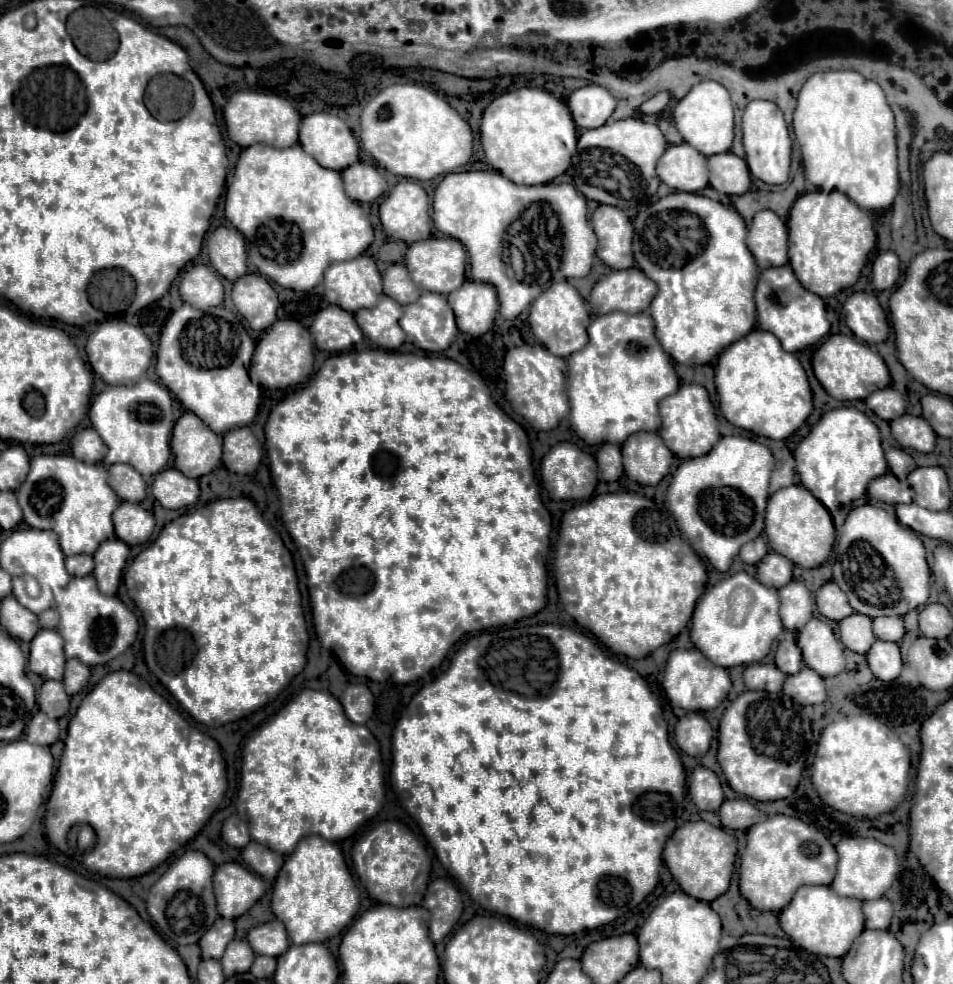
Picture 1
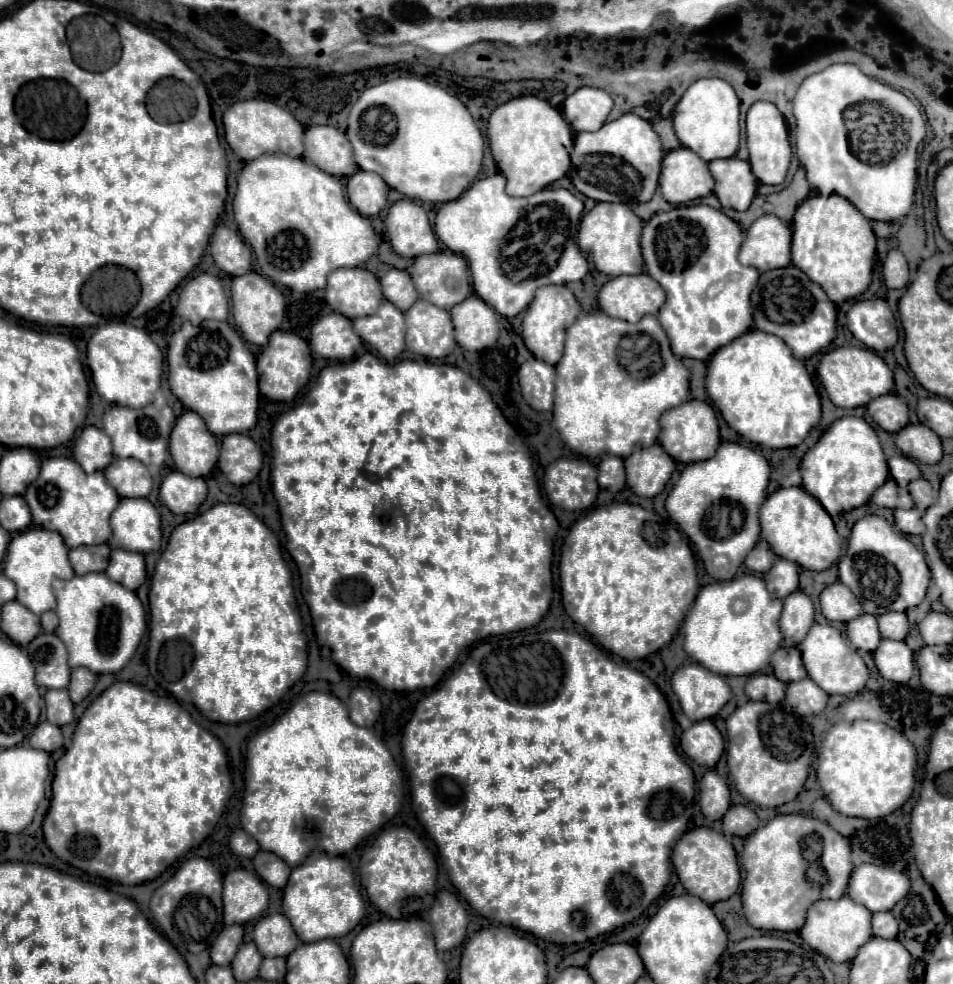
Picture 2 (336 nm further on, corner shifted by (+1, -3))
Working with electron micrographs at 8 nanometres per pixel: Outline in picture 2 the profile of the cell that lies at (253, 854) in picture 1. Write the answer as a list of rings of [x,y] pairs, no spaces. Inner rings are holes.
[[[260,851],[260,853],[256,853],[256,857],[252,859],[252,863],[254,863],[254,869],[260,875],[260,879],[264,883],[268,883],[270,887],[282,889],[286,885],[288,875],[290,875],[290,865],[286,865],[274,853]]]

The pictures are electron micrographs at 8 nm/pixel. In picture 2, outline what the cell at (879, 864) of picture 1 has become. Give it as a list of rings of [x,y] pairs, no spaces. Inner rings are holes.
[[[862,863],[854,867],[846,895],[868,907],[872,913],[878,913],[890,911],[900,899],[908,895],[908,889],[910,881],[904,873]]]

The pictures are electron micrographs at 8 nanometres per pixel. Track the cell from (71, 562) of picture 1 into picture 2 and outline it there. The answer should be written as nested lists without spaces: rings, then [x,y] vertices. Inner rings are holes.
[[[106,543],[104,545],[84,545],[84,547],[76,547],[70,551],[70,563],[76,575],[104,571],[108,565],[108,555],[110,555],[110,547]]]

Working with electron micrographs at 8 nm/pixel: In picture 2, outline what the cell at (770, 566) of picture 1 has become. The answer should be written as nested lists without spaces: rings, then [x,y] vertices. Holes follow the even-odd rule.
[[[776,559],[772,569],[768,573],[764,573],[764,581],[766,581],[770,593],[784,599],[798,589],[798,565],[792,561]]]

